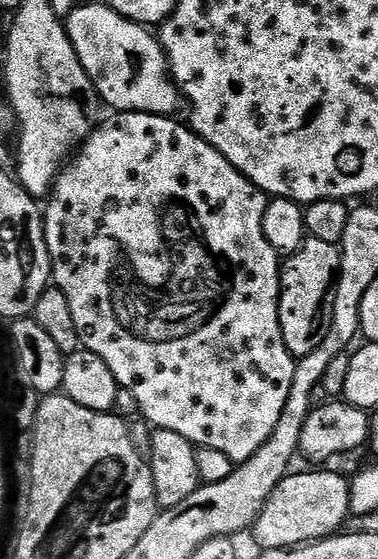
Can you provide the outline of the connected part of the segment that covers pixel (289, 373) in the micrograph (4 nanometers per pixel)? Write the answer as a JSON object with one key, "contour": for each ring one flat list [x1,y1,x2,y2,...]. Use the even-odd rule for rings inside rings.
{"contour":[[133,110,116,112,111,116,113,118,105,117,97,125,96,130,86,139,75,157,61,169,52,184,50,193,47,195,46,205,43,207,42,213,44,215,44,239,48,245,48,255,52,261,51,281,60,289,62,296,66,296,66,301,70,303,70,313,74,315,74,324,78,328,81,347,94,352,94,356,100,356,106,362,106,368,110,368,110,372,114,372,117,386,121,390,130,392,137,402,137,411,142,415,143,421,158,430,178,432,178,436,186,436,186,440,190,440,192,445,197,448,201,446,215,448,217,452,230,456,230,460,234,464,245,462,250,460,250,456,254,456,254,452,258,452,258,448,262,448,262,444,266,444,266,440,270,440,270,436,282,416,282,408,286,408,286,400,290,397,290,384,294,384,294,368,297,363,297,359,292,357,282,340,282,328,280,327,280,268,282,259,280,255,274,252,274,248,270,248,270,240,266,240,266,232,262,232,262,216,266,216,266,208,270,201,269,195,256,187,245,174,238,172,238,168,234,168,234,164,230,164,230,160,226,160,226,156,222,156,222,152,218,152,213,146,206,144,206,140,199,138,183,121,180,121,181,123,175,122,177,120,175,117,163,114,143,114]]}

